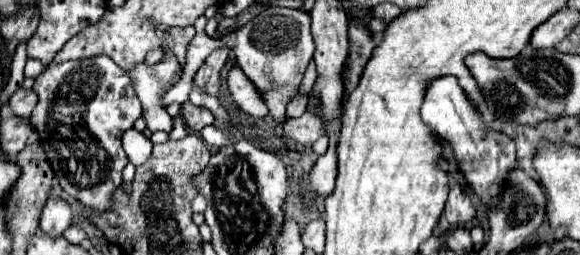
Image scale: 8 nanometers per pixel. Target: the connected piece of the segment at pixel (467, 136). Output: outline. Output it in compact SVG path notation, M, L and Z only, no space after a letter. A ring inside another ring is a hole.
M445 76L429 84L425 102L421 106L421 118L425 124L437 130L437 134L445 142L451 144L459 170L465 174L473 192L481 196L485 206L493 208L497 204L505 176L517 166L515 142L503 132L491 132L485 128L481 112L467 100L465 92L461 90L461 86L453 76Z

